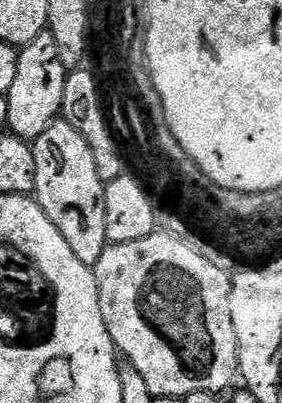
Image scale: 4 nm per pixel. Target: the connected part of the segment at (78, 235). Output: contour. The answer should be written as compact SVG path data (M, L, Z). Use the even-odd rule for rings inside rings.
M57 118L56 121L37 139L32 140L35 153L35 198L43 213L59 229L62 243L71 245L71 253L83 261L83 265L96 268L99 257L103 257L109 243L107 237L107 213L105 212L105 182L99 177L99 169L95 169L95 153L91 153L91 145L83 141L83 133L75 129L67 120Z

